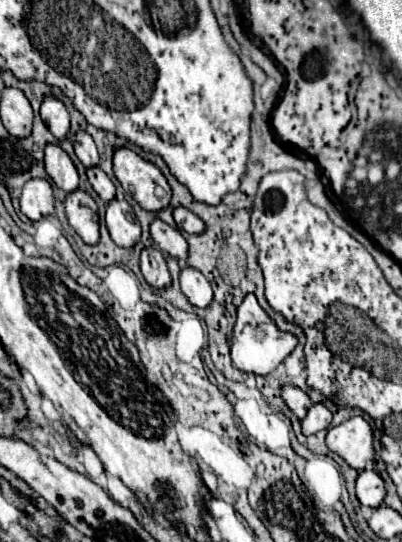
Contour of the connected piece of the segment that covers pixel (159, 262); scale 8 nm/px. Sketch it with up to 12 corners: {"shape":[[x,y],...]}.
{"shape":[[144,248],[140,268],[156,288],[170,288],[172,278],[158,248]]}

